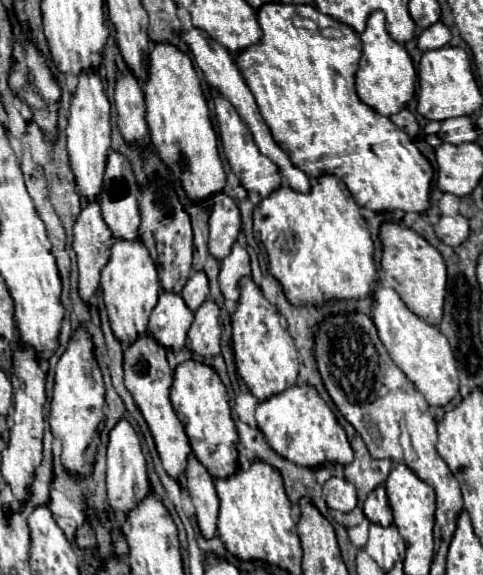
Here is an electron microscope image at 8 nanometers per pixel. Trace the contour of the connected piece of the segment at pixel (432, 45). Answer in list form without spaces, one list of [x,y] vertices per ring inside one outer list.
[[[435,22],[433,26],[429,26],[427,30],[423,30],[417,38],[417,46],[427,52],[427,50],[435,50],[435,48],[443,48],[447,46],[451,40],[451,32],[443,22]]]

